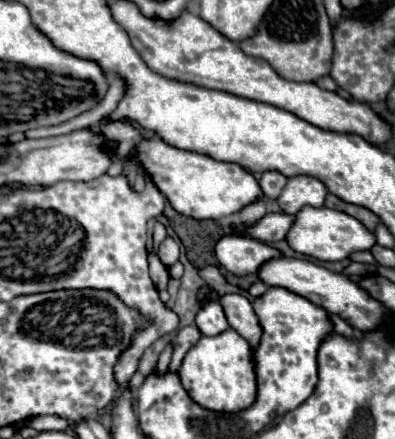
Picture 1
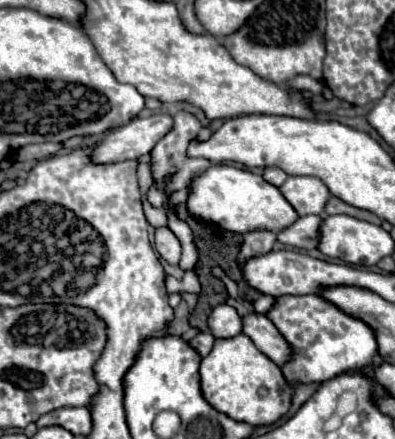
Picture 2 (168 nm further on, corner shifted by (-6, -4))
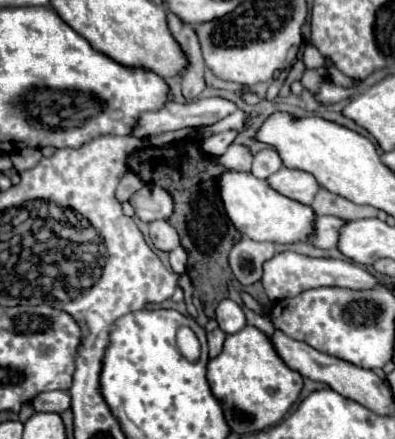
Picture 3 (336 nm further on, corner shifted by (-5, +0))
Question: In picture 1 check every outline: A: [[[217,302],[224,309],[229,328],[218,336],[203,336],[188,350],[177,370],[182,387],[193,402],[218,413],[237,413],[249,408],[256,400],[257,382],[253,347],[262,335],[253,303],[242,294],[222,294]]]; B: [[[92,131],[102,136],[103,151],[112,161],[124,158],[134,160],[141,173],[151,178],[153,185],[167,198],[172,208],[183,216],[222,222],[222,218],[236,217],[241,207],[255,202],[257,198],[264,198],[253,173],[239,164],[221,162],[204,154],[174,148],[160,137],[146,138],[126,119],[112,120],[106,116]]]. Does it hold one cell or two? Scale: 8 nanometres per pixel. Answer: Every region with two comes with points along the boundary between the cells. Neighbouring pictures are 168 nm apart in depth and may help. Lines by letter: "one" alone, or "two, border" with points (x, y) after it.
A: two, border (229, 327), (235, 329), (253, 346)
B: one

